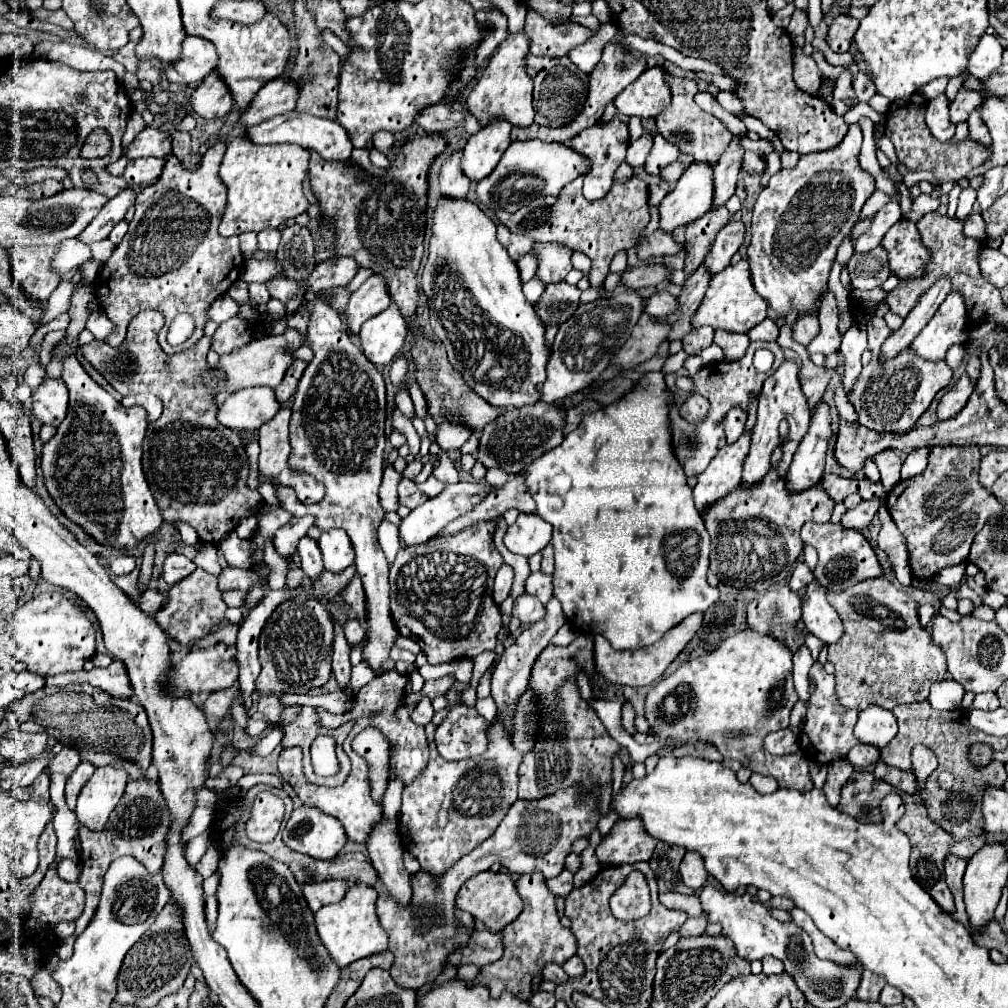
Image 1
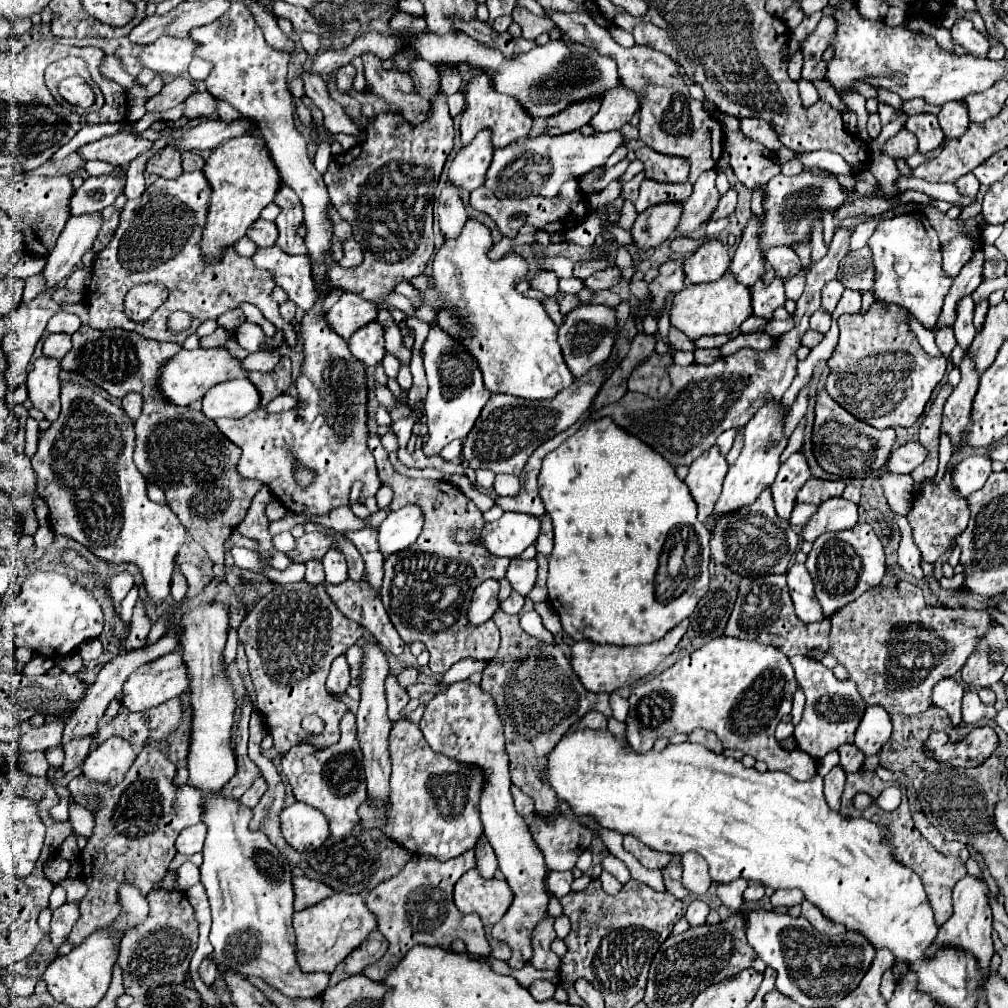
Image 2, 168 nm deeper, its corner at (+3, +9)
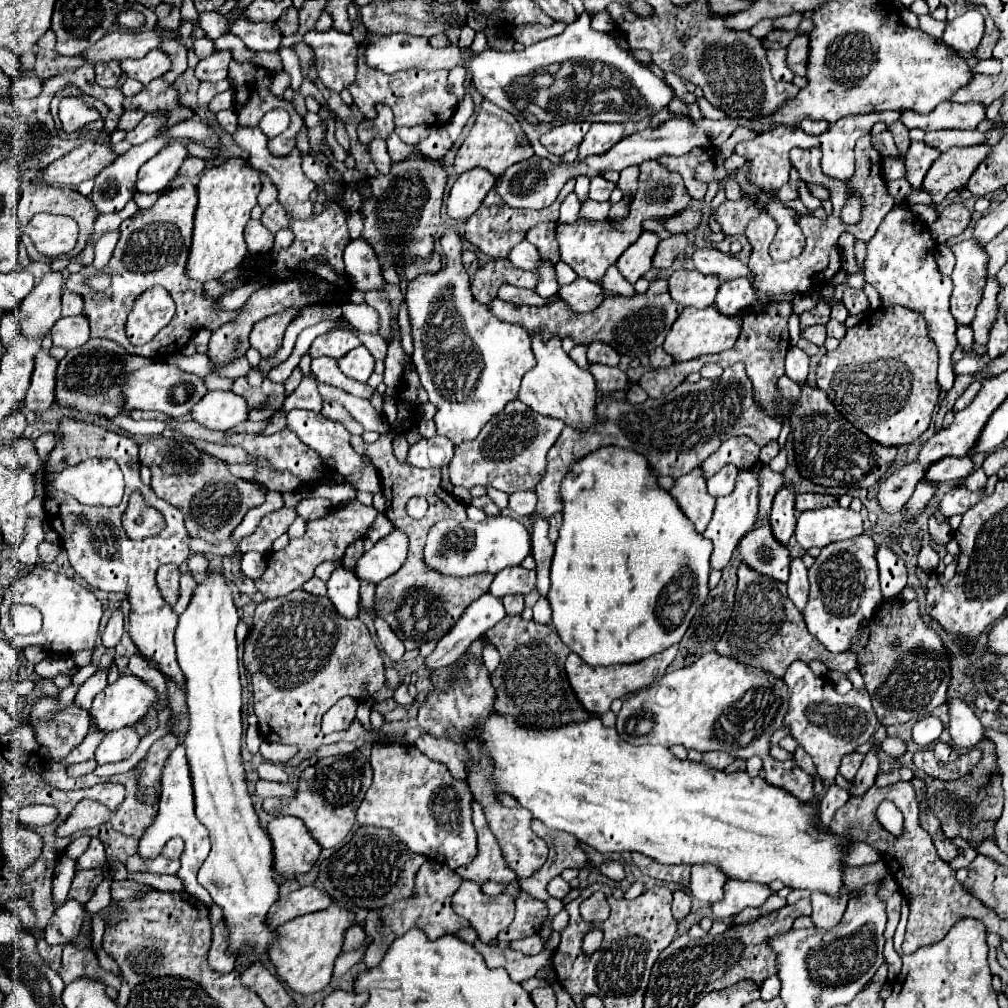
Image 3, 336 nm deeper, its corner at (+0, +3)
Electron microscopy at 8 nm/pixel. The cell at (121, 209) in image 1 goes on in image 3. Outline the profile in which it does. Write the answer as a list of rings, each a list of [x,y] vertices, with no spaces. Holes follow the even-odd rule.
[[[53,270],[41,278],[31,294],[21,302],[17,310],[17,330],[29,336],[47,334],[53,322],[61,318],[61,290],[63,274]]]

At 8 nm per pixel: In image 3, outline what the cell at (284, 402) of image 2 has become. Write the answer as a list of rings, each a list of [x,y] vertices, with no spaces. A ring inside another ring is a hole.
[[[293,409],[285,414],[285,418],[287,418],[287,428],[293,430],[307,446],[317,450],[323,458],[333,458],[335,470],[344,476],[356,491],[374,494],[382,490],[378,470],[372,463],[363,460],[362,456],[353,450],[353,446],[349,446],[351,434],[341,422],[335,422],[335,420],[323,416],[321,412],[304,409]]]

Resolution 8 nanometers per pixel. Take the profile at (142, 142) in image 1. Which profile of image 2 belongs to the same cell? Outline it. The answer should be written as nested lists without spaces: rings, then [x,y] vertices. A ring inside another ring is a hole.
[[[114,134],[114,136],[104,136],[96,142],[84,144],[78,148],[78,156],[82,160],[104,160],[114,166],[126,166],[130,160],[134,160],[138,154],[146,152],[152,146],[150,140],[134,134]]]

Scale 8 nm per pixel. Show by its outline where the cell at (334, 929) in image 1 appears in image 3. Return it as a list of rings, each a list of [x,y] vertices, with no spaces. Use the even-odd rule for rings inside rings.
[[[331,904],[329,908],[313,914],[293,918],[277,928],[279,940],[271,946],[269,958],[273,960],[279,976],[285,978],[291,990],[297,990],[301,994],[313,994],[317,990],[323,990],[331,980],[333,964],[341,954],[345,932],[353,924],[355,924],[355,912],[345,910],[337,904]]]

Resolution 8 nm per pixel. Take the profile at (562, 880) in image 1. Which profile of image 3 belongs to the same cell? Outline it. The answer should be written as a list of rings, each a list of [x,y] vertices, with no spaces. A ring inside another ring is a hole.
[[[557,876],[557,878],[553,878],[553,880],[549,882],[547,890],[549,890],[549,894],[551,894],[553,898],[561,898],[561,900],[563,900],[563,898],[569,894],[571,886],[569,886],[569,882],[565,882],[561,876]]]

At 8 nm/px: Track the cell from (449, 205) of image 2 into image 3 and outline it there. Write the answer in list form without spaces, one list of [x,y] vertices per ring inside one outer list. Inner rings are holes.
[[[445,230],[439,244],[447,258],[445,268],[437,274],[417,276],[409,282],[405,298],[413,326],[413,366],[429,394],[429,402],[437,408],[433,418],[437,434],[447,436],[457,446],[477,438],[489,418],[517,398],[521,378],[533,368],[535,356],[527,330],[519,324],[499,322],[485,304],[473,298],[469,276],[461,262],[459,232]]]

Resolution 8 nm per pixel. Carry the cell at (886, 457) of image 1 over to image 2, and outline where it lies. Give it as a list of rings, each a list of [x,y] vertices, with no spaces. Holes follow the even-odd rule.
[[[910,442],[906,446],[900,446],[894,450],[888,458],[890,472],[898,474],[910,474],[916,466],[920,466],[928,458],[928,450],[920,442]]]

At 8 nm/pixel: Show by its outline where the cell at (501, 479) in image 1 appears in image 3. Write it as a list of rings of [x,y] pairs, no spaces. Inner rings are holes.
[[[533,490],[527,492],[513,492],[509,496],[509,508],[521,516],[527,516],[533,512],[533,506],[537,502],[537,496],[533,494]]]

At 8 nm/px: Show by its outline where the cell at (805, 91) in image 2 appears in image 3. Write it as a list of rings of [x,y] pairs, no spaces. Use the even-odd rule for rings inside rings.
[[[805,118],[801,122],[801,128],[809,134],[821,134],[821,130],[825,130],[829,124],[825,120],[811,120],[811,118]]]

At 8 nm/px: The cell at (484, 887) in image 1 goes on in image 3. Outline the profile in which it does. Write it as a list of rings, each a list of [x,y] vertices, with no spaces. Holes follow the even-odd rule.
[[[465,880],[453,896],[453,910],[471,922],[483,942],[493,942],[513,920],[515,902],[507,892],[487,896],[479,884]]]

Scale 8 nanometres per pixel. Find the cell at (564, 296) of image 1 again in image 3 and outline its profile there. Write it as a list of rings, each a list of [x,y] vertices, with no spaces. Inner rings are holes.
[[[503,284],[497,294],[501,300],[513,302],[513,304],[529,304],[529,306],[541,306],[547,304],[547,298],[541,298],[535,290],[525,290],[525,288],[515,288],[511,284]]]

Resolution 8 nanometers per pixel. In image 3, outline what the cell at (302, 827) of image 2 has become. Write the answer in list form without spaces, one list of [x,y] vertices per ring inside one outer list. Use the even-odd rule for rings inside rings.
[[[277,816],[267,826],[275,846],[275,866],[279,874],[309,872],[321,854],[321,846],[297,816]]]

